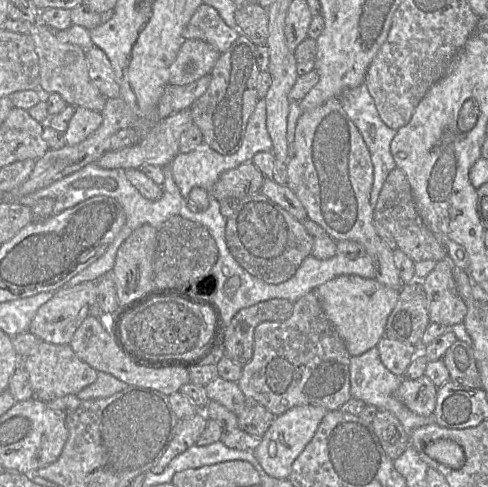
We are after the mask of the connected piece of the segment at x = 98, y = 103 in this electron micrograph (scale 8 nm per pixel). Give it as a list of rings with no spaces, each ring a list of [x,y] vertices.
[[[33,23],[29,29],[39,60],[40,85],[39,91],[43,94],[58,93],[68,105],[84,107],[101,112],[107,98],[91,82],[88,73],[86,50],[71,43],[59,41],[54,32],[43,23]]]

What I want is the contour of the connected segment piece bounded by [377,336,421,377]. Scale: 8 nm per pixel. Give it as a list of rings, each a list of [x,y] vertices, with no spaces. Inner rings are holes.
[[[382,337],[377,344],[383,365],[398,377],[402,377],[412,359],[421,351],[421,347],[406,344],[398,340]]]

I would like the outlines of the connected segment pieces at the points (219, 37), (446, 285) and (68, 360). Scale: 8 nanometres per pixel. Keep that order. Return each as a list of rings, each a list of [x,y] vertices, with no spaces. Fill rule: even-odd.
[[[202,3],[182,32],[184,40],[198,39],[213,46],[220,54],[227,51],[240,35],[238,29],[229,27],[218,11]]]
[[[447,255],[421,280],[428,302],[431,322],[451,327],[462,323],[467,307],[461,298],[453,276],[453,261]]]
[[[42,342],[37,350],[21,359],[34,391],[34,397],[50,402],[66,395],[76,395],[97,380],[98,372],[83,362],[70,345],[55,345]]]

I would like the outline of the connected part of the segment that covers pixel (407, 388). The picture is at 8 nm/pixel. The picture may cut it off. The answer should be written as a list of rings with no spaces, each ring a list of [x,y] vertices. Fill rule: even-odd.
[[[425,375],[412,380],[402,378],[396,397],[412,412],[430,416],[436,406],[437,390],[438,387]]]

